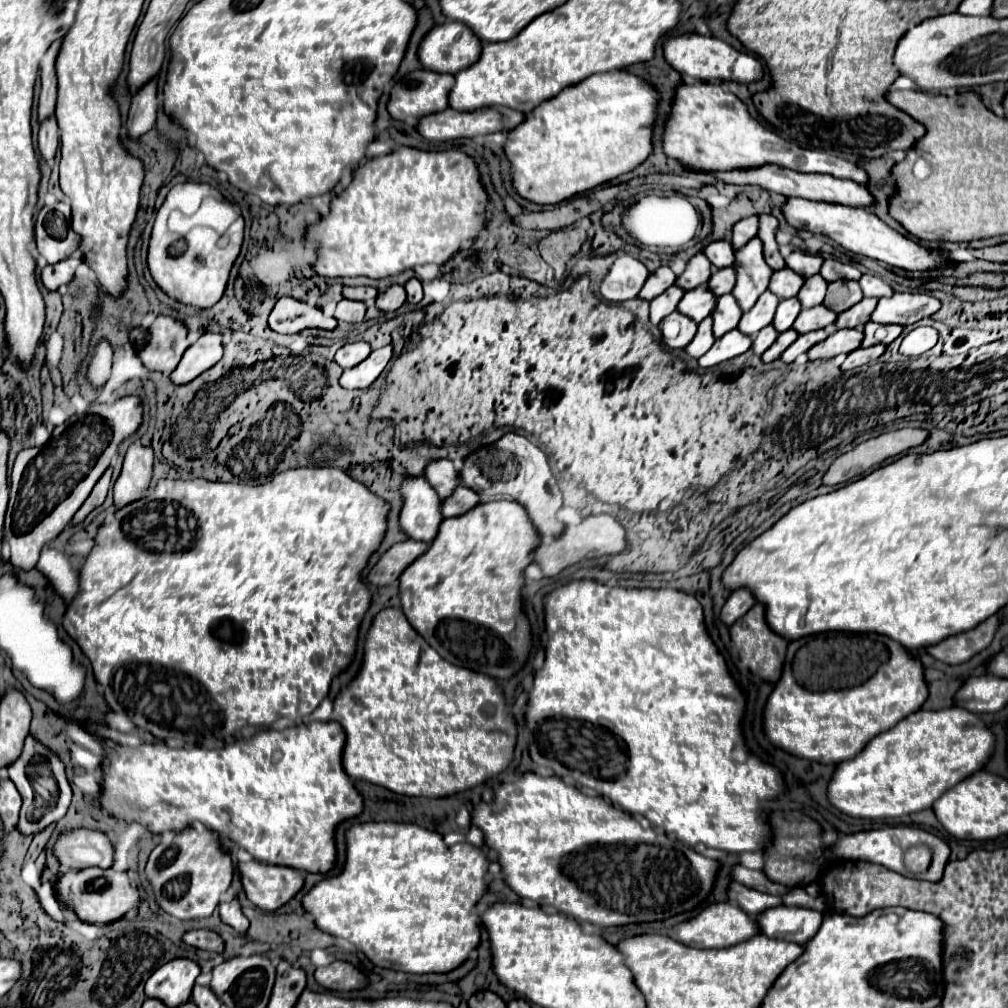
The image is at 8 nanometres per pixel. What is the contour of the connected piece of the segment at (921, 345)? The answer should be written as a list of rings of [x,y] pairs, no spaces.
[[[915,327],[903,337],[899,353],[905,357],[919,357],[937,345],[939,333],[933,327]]]

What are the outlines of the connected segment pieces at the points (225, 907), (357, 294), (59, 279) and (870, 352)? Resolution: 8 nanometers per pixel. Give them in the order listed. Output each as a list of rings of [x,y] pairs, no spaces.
[[[235,895],[231,901],[219,905],[219,911],[221,911],[221,919],[223,919],[227,925],[231,925],[233,929],[237,929],[239,933],[245,933],[245,931],[247,931],[249,919],[243,915],[241,903],[239,903],[237,895]]]
[[[345,287],[343,297],[355,299],[355,301],[373,301],[377,297],[377,289],[373,289],[373,287]]]
[[[67,257],[65,261],[61,263],[55,263],[55,265],[47,265],[43,271],[41,271],[41,281],[43,285],[49,289],[49,291],[57,291],[61,285],[67,285],[73,275],[75,275],[75,269],[81,261],[77,257]]]
[[[875,345],[875,347],[869,347],[869,349],[859,347],[859,349],[855,349],[853,353],[847,355],[847,359],[845,359],[845,363],[841,365],[841,369],[847,371],[847,369],[855,369],[855,367],[867,365],[867,363],[879,359],[883,353],[885,353],[885,345]]]

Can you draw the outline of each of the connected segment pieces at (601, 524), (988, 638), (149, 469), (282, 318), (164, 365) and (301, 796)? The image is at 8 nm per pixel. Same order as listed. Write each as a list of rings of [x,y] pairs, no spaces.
[[[591,515],[581,525],[569,525],[559,539],[555,539],[551,545],[539,545],[535,551],[535,561],[541,565],[543,573],[547,577],[559,575],[563,569],[589,559],[589,557],[601,557],[601,555],[617,555],[629,547],[625,527],[611,515]]]
[[[993,615],[991,619],[983,621],[975,629],[953,635],[953,637],[947,637],[937,645],[927,647],[927,651],[935,659],[939,659],[943,663],[949,663],[949,665],[967,663],[973,655],[981,653],[983,649],[987,649],[991,645],[991,641],[993,641],[993,637],[997,633],[997,625],[1001,625],[1001,617]]]
[[[135,443],[129,447],[123,471],[115,483],[115,507],[121,509],[141,497],[145,497],[145,491],[149,489],[153,475],[153,449],[143,447],[141,443]]]
[[[281,297],[271,315],[269,327],[277,333],[299,333],[303,329],[335,329],[337,321],[333,317],[325,317],[321,309],[309,307],[293,297]]]
[[[159,315],[147,333],[149,341],[139,351],[139,359],[149,371],[159,371],[165,375],[173,373],[181,361],[181,355],[189,347],[187,325],[169,315]]]
[[[309,721],[309,723],[293,725],[293,727],[287,727],[287,729],[281,729],[281,731],[271,729],[271,731],[257,733],[257,743],[255,743],[255,739],[239,739],[235,745],[227,745],[223,749],[197,749],[197,747],[193,747],[193,749],[171,749],[165,743],[143,745],[143,747],[137,747],[137,749],[119,745],[119,747],[115,747],[111,751],[111,765],[103,765],[105,789],[103,789],[101,805],[105,809],[111,809],[115,817],[125,817],[127,821],[139,821],[143,827],[151,829],[153,833],[175,831],[175,829],[181,831],[181,829],[193,825],[195,821],[199,821],[205,827],[211,827],[217,835],[223,835],[225,839],[233,839],[235,843],[245,847],[257,861],[275,863],[275,865],[283,865],[283,867],[293,867],[293,869],[301,869],[301,871],[309,871],[309,873],[329,873],[337,863],[335,829],[339,827],[339,823],[361,815],[363,809],[365,809],[363,795],[355,789],[353,781],[349,779],[349,775],[341,767],[341,749],[343,749],[343,745],[345,745],[345,729],[341,729],[341,725],[337,725],[335,721],[329,721],[329,723]]]

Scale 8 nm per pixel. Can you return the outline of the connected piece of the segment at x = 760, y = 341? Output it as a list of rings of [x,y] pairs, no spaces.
[[[773,325],[761,329],[761,331],[755,335],[755,339],[753,339],[753,351],[755,351],[757,355],[763,355],[763,353],[765,353],[773,343],[775,343],[777,335],[779,335],[779,333],[775,331]]]

